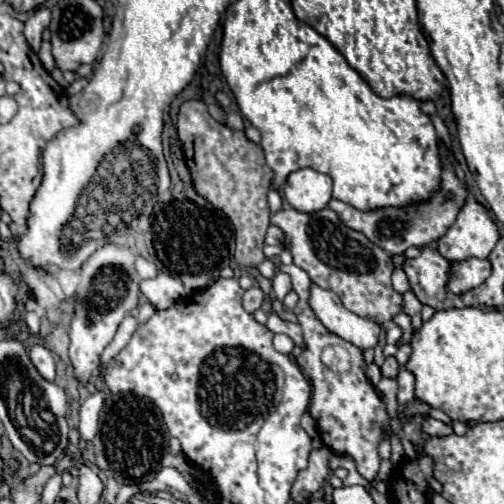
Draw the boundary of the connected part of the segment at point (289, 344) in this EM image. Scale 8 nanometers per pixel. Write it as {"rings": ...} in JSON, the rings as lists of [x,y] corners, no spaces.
{"rings":[[[275,334],[275,338],[273,338],[273,346],[275,346],[275,350],[281,352],[281,354],[291,354],[291,350],[295,348],[293,340],[291,340],[289,336],[285,336],[285,334]]]}

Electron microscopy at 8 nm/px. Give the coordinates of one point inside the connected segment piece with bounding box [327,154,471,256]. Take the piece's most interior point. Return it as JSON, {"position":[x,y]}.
{"position":[395,229]}

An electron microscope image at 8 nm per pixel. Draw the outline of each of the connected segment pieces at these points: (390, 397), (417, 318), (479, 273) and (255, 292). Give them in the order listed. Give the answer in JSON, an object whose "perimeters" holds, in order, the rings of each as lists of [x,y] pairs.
{"perimeters":[[[[383,378],[377,384],[377,392],[379,392],[381,400],[385,402],[387,410],[391,412],[391,416],[397,416],[397,382],[391,378]]],[[[405,292],[403,294],[403,312],[407,312],[413,320],[413,328],[421,326],[421,302],[413,292]]],[[[467,258],[463,262],[451,262],[445,288],[453,294],[463,294],[481,286],[489,278],[489,274],[491,274],[489,260]]],[[[253,286],[253,288],[249,288],[247,292],[245,292],[245,296],[243,296],[243,308],[251,314],[251,312],[255,312],[259,306],[261,306],[261,302],[263,302],[263,290],[261,288],[257,288],[257,286]]]]}

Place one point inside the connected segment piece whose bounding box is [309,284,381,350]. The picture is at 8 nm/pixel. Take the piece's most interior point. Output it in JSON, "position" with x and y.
{"position":[363,333]}

